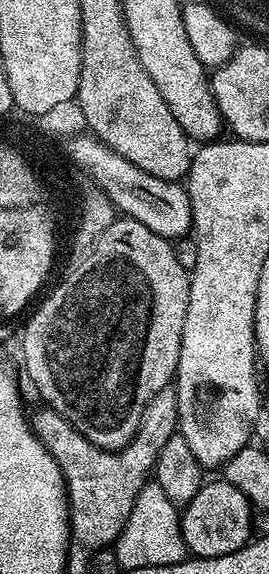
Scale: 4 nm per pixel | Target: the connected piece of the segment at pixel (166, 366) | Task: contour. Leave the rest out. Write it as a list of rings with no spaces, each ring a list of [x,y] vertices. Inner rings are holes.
[[[126,216],[116,217],[115,223],[99,237],[94,248],[80,258],[83,259],[64,276],[63,283],[39,307],[36,305],[30,311],[31,319],[23,330],[23,366],[27,369],[36,392],[47,401],[44,403],[50,409],[56,410],[100,451],[118,452],[130,444],[141,424],[149,400],[153,400],[153,396],[157,396],[157,392],[161,392],[166,386],[172,385],[181,352],[181,332],[185,328],[185,316],[189,308],[191,275],[188,270],[181,268],[181,260],[177,260],[174,245],[168,239],[157,236],[157,232],[149,232],[145,224]]]

